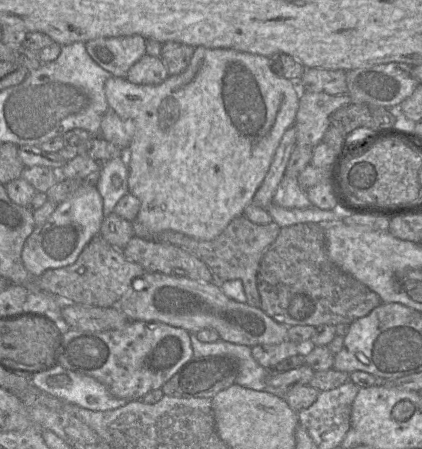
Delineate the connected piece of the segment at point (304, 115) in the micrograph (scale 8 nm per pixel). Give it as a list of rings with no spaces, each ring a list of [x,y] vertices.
[[[301,90],[296,114],[297,145],[315,148],[323,141],[330,127],[330,116],[343,106],[352,103],[348,94],[329,95],[324,92]]]

